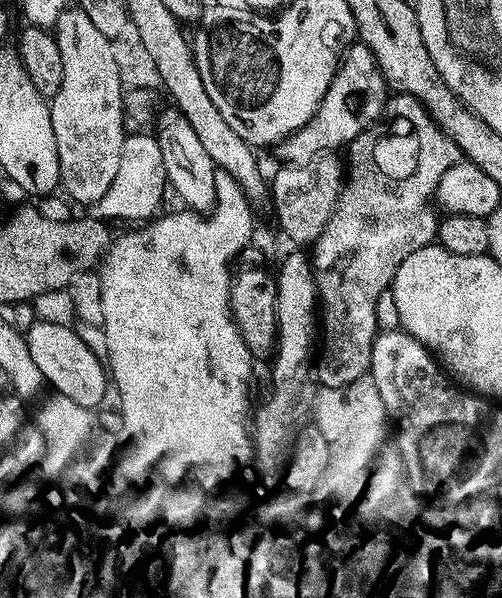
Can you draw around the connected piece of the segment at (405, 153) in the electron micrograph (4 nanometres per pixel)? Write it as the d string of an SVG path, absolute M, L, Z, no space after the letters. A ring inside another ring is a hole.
M408 92L392 95L383 115L371 127L357 134L346 152L343 191L329 222L325 222L325 230L321 230L315 239L315 253L309 256L311 268L315 271L317 304L321 309L321 340L323 336L323 360L314 361L315 376L324 388L344 388L370 373L373 342L381 328L379 299L390 289L401 262L436 239L435 191L441 182L441 174L464 159L457 142L437 126L422 102Z

